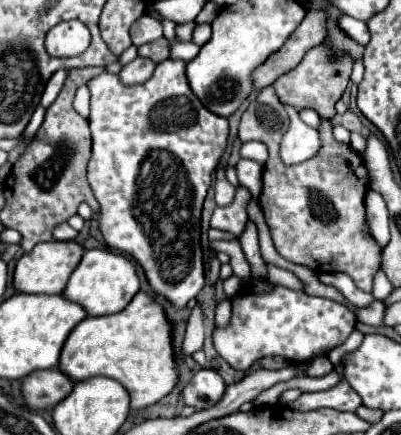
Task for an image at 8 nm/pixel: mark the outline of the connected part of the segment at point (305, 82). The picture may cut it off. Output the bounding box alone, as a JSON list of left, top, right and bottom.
[275,40,353,118]

